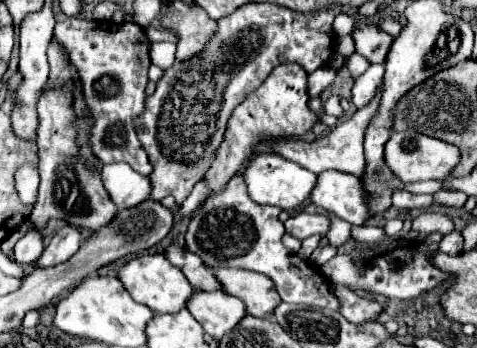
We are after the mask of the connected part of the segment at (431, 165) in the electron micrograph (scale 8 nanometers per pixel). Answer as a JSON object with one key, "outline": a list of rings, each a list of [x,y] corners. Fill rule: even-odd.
{"outline":[[[393,132],[385,144],[384,159],[392,172],[404,182],[420,182],[420,180],[442,180],[450,176],[452,166],[460,160],[460,152],[456,146],[448,142],[440,142],[436,138],[418,134],[418,132]]]}

